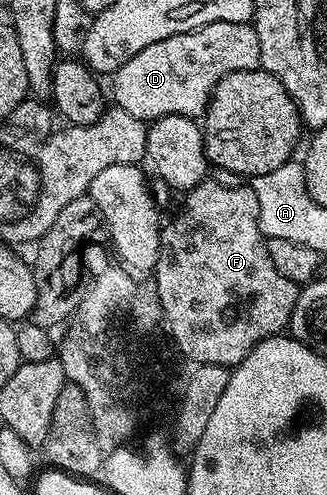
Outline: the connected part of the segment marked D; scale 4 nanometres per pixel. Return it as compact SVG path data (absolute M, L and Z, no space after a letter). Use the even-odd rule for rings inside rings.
M219 21L182 35L167 37L163 41L155 41L155 45L147 45L147 49L135 53L131 61L124 63L118 71L112 72L111 99L116 106L122 107L136 119L152 121L168 115L201 117L205 114L205 107L209 104L215 85L223 76L232 71L256 71L260 66L259 37L252 25Z

